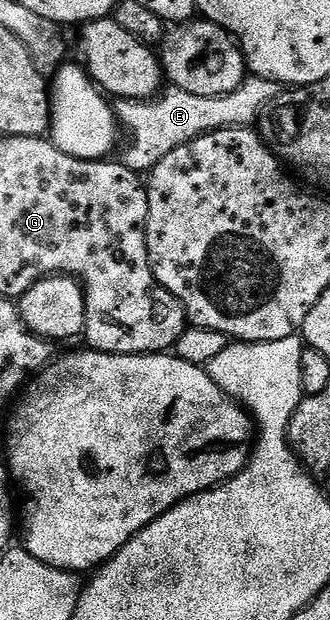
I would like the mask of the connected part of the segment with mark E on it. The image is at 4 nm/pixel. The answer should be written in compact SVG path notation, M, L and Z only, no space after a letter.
M247 76L245 82L230 94L216 98L199 97L175 87L167 88L152 99L120 99L116 103L116 118L123 132L130 131L130 144L120 155L128 169L149 173L172 149L187 144L200 135L220 128L251 126L258 120L263 108L284 90L283 84L258 76Z

